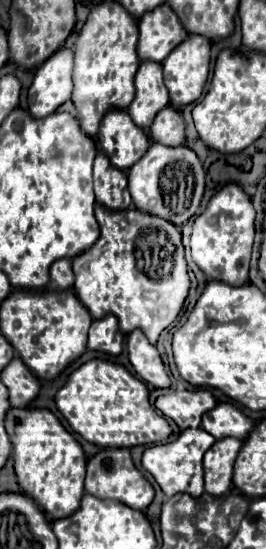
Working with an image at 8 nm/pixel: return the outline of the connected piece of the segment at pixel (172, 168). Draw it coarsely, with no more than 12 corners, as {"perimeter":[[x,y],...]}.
{"perimeter":[[152,143],[128,171],[134,207],[184,225],[206,171],[188,147]]}

